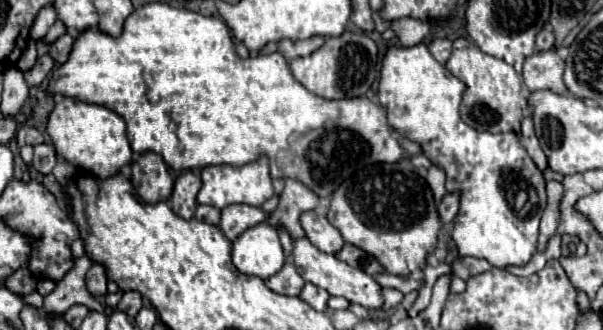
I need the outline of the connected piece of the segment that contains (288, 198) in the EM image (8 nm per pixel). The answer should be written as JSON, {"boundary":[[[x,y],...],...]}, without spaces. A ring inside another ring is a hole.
{"boundary":[[[288,178],[286,186],[280,194],[280,204],[270,214],[268,222],[272,226],[276,226],[276,224],[286,226],[292,238],[302,238],[304,230],[300,226],[300,214],[306,210],[314,210],[318,206],[318,202],[320,202],[320,198],[312,190],[308,190],[308,186],[304,186],[298,180]]]}

